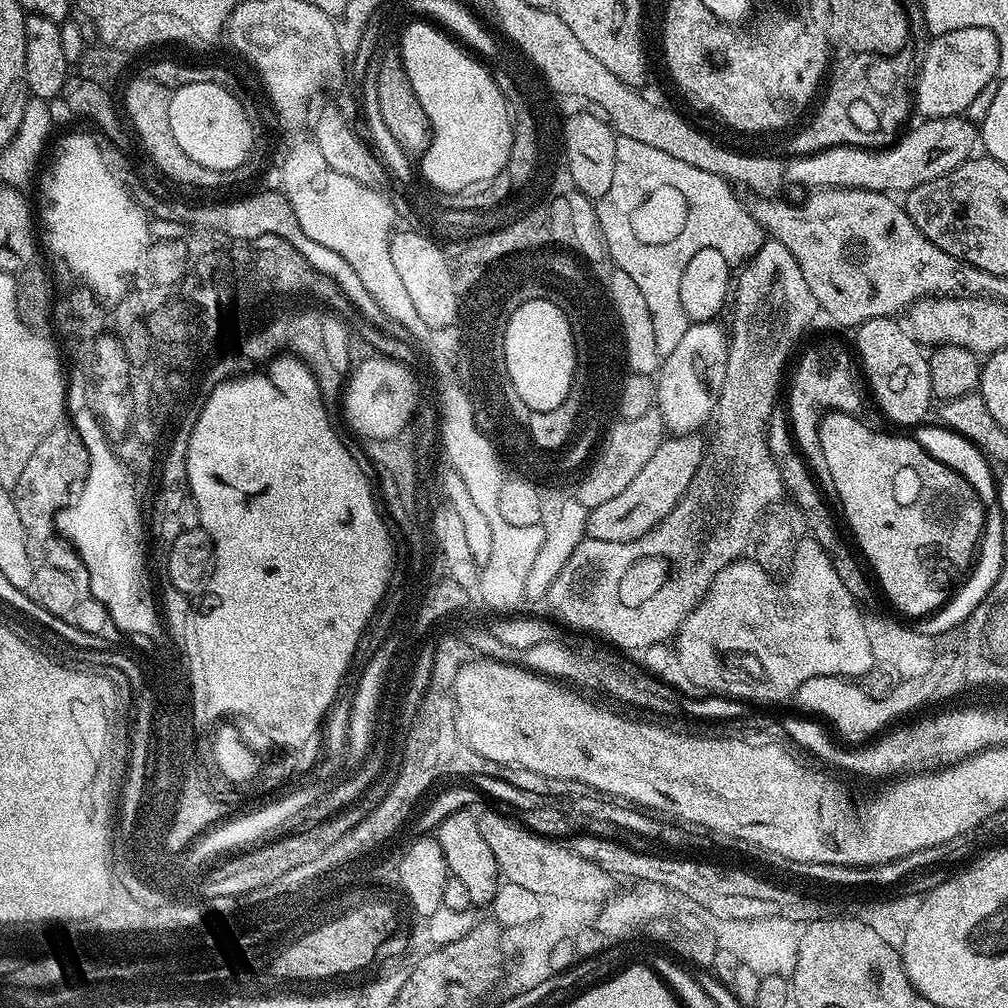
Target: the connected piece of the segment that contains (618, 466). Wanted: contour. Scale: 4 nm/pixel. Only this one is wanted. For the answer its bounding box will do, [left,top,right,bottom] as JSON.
[574,410,666,509]

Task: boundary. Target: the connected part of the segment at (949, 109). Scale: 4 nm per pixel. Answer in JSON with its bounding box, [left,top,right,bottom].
[914,26,1000,120]

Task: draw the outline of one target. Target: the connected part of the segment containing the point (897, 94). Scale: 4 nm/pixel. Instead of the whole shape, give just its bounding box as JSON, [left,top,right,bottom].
[770,50,914,156]

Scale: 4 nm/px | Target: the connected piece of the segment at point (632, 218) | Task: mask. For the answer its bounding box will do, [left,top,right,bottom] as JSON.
[596,136,766,358]

